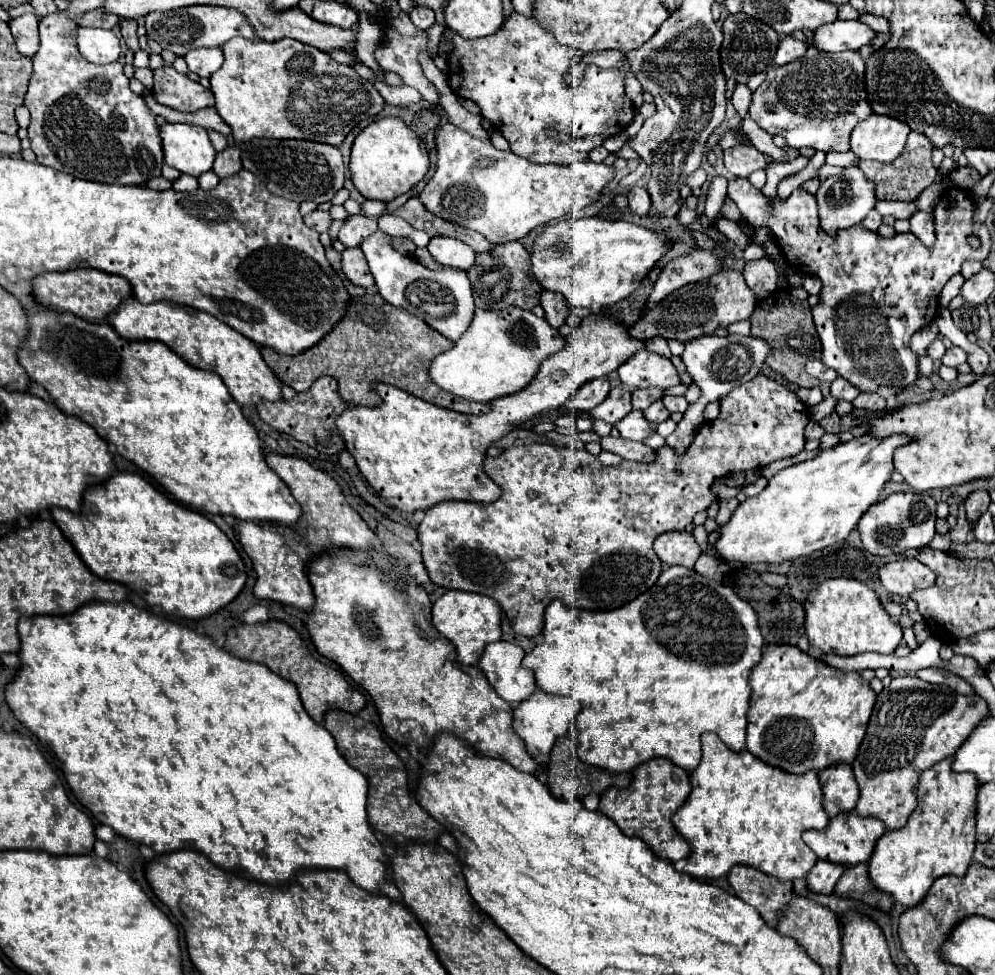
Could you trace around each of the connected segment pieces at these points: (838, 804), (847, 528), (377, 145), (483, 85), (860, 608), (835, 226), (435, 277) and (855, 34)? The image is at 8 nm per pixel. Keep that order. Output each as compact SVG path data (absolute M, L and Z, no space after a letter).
M834 763L826 771L818 773L824 791L824 809L828 817L844 811L852 811L858 801L858 783L854 783L854 773L848 763Z
M864 433L860 437L854 437L852 441L824 449L814 459L782 469L778 475L774 475L768 481L766 489L760 495L748 497L744 503L740 503L732 519L724 527L720 527L720 539L714 545L718 555L724 561L738 561L738 563L782 563L802 555L810 555L838 541L844 541L850 535L850 531L858 525L860 517L872 505L878 503L880 493L884 491L886 483L894 473L894 459L892 459L894 451L904 443L910 443L910 437L890 435L878 439Z
M382 117L358 133L348 167L352 183L362 197L392 201L394 197L408 193L424 179L430 169L430 159L426 145L400 117Z
M516 11L504 21L502 29L496 35L482 39L464 39L452 29L442 33L442 41L450 43L448 51L448 85L456 97L470 99L480 107L482 117L490 119L492 125L504 135L510 143L512 153L526 157L534 163L556 163L570 165L582 159L588 159L588 153L594 147L600 147L604 139L622 133L634 119L634 105L624 93L624 75L618 69L598 69L588 65L586 77L578 87L568 87L564 73L580 65L584 51L574 47L564 47L554 39L552 31L546 31L534 17L524 17Z
M826 579L804 601L806 635L822 653L856 655L864 651L892 653L902 639L902 627L884 611L874 589L858 579Z
M846 167L840 175L828 177L826 181L820 183L820 189L816 193L816 201L818 201L820 227L828 235L832 235L840 229L848 229L852 225L862 223L862 219L874 207L876 195L874 195L874 185L870 181L866 181L864 173L858 167Z
M376 231L370 235L360 249L364 251L370 271L374 275L378 293L394 307L402 307L414 317L422 319L426 325L442 333L446 339L456 341L468 329L472 315L474 315L474 299L472 299L472 285L464 271L456 269L438 269L430 271L414 257L406 257L392 247L392 239L386 233Z
M858 19L836 21L836 23L822 25L820 29L814 31L814 45L830 53L840 53L846 49L858 51L860 47L872 43L874 37L876 37L876 31Z

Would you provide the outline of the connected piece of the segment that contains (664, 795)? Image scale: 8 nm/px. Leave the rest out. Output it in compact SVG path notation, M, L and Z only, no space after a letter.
M656 757L632 771L632 781L628 787L618 789L610 787L600 795L600 809L608 815L624 835L640 837L660 859L668 859L670 863L678 859L686 859L690 855L690 843L674 829L672 815L686 801L690 793L688 771L674 765L670 759Z

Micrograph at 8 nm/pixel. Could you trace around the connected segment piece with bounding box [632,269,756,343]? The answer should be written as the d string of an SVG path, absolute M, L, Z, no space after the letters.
M724 269L718 275L712 275L710 279L682 287L680 291L668 295L666 301L658 303L646 317L642 317L632 327L632 335L638 339L664 337L664 339L678 339L686 343L696 339L698 335L712 333L718 327L726 327L740 319L750 319L754 309L756 309L756 297L752 289L746 285L742 271Z

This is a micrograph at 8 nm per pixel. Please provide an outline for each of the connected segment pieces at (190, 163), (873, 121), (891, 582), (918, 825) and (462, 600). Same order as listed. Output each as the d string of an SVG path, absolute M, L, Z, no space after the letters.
M166 123L160 127L164 161L192 177L212 169L216 159L216 149L212 147L204 127L186 125L186 123Z
M870 115L870 119L854 127L850 145L860 159L894 161L906 143L910 127L886 115Z
M902 559L886 563L880 569L880 581L890 593L910 595L918 589L932 587L936 583L936 575L918 559Z
M952 757L938 761L920 775L918 807L902 829L886 831L868 861L872 883L894 895L906 907L920 903L932 881L942 875L962 877L972 863L976 847L976 795L978 779L968 773L950 771Z
M446 591L432 605L432 625L456 647L458 661L462 665L476 665L484 647L498 641L502 635L498 603L486 595L466 591Z

